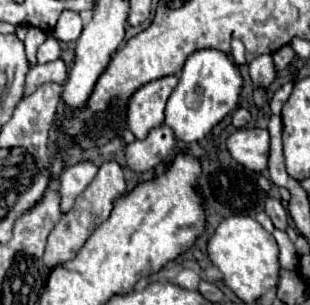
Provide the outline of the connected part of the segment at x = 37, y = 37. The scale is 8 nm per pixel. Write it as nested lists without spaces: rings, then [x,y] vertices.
[[[29,26],[24,40],[25,52],[30,65],[36,63],[38,47],[48,38],[48,33],[36,27]]]

